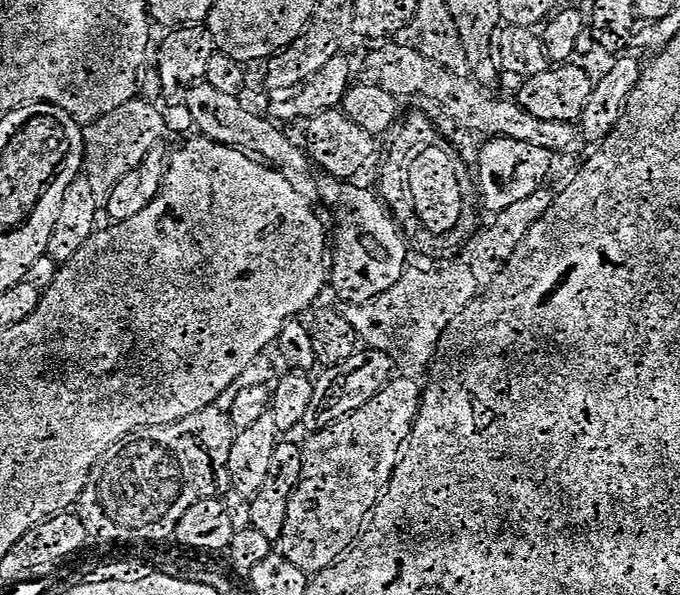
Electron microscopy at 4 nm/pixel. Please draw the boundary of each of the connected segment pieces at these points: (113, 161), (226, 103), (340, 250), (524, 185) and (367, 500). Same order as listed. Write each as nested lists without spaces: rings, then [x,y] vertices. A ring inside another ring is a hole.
[[[143,98],[126,102],[118,110],[100,116],[84,128],[84,166],[82,175],[90,182],[98,198],[106,198],[125,174],[130,174],[138,165],[157,151],[156,144],[164,136],[164,116]]]
[[[201,82],[183,93],[183,100],[185,106],[188,107],[189,114],[192,115],[193,122],[196,123],[195,131],[199,135],[207,136],[209,140],[225,144],[231,148],[239,148],[240,151],[247,152],[253,157],[267,162],[273,168],[281,170],[293,168],[294,171],[300,172],[307,164],[310,164],[305,149],[303,147],[300,149],[280,129],[283,127],[279,123],[273,122],[271,119],[268,121],[266,117],[259,116],[256,112],[251,112],[243,104],[243,99],[240,96],[222,94],[222,90],[218,90],[206,82]]]
[[[324,178],[320,184],[320,196],[336,211],[334,247],[330,252],[330,284],[331,287],[336,287],[337,294],[341,296],[339,299],[350,304],[365,304],[380,294],[386,294],[386,290],[390,290],[390,286],[402,278],[409,263],[410,248],[396,221],[384,207],[384,201],[375,191],[367,192],[366,189],[359,188],[356,182],[341,182],[335,178]]]
[[[497,136],[483,141],[480,148],[480,196],[492,214],[506,210],[508,206],[534,194],[549,183],[554,153],[542,150],[542,146],[530,146],[530,142],[518,142],[514,138]]]
[[[397,375],[377,396],[370,398],[370,402],[366,402],[366,406],[362,406],[362,410],[354,410],[349,416],[343,416],[340,420],[333,420],[330,426],[311,433],[307,437],[309,440],[306,442],[303,441],[302,478],[290,498],[290,514],[286,514],[286,530],[282,530],[282,538],[278,542],[279,555],[286,557],[290,562],[294,562],[294,566],[298,566],[298,570],[309,574],[326,570],[331,564],[335,564],[360,539],[372,513],[376,510],[376,504],[388,488],[388,483],[394,474],[394,470],[400,465],[401,455],[405,451],[406,445],[412,435],[412,428],[416,425],[416,419],[420,413],[420,401],[422,399],[422,384],[420,383],[419,379]]]

